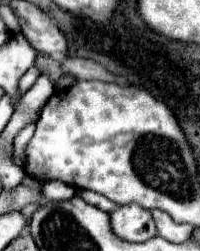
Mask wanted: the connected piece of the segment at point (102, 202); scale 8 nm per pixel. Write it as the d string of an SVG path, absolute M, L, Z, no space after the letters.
M78 190L76 195L81 197L86 203L94 205L106 212L112 212L116 208L116 204L108 200L105 196L90 190Z

